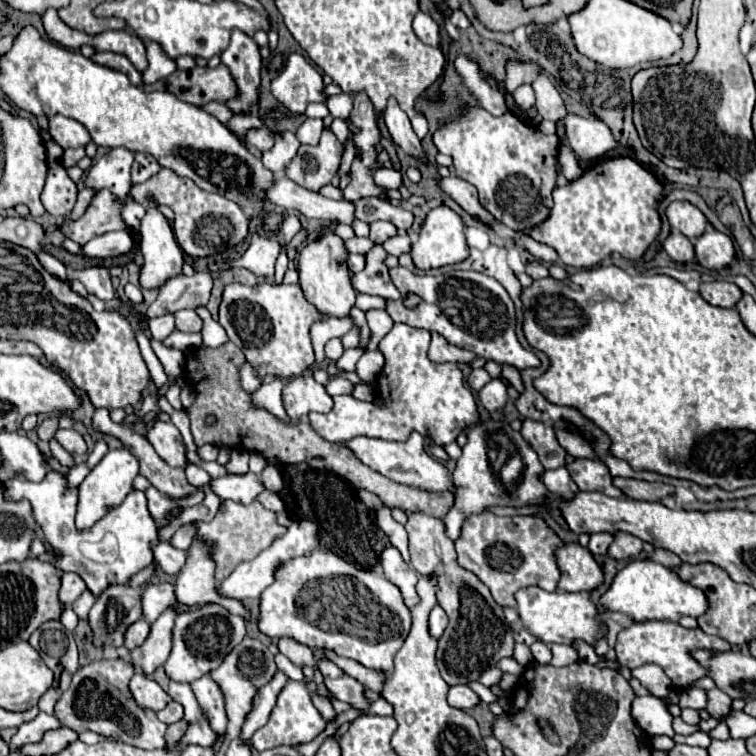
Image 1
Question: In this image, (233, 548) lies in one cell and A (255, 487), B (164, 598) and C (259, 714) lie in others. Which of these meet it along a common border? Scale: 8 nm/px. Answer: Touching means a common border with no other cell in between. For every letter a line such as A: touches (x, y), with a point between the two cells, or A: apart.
A: touches (239, 501)
B: apart
C: apart

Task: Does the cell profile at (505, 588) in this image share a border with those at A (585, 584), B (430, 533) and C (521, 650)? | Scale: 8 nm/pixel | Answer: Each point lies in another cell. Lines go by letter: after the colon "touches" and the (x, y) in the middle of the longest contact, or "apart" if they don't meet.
A: touches (558, 564)
B: touches (476, 577)
C: apart

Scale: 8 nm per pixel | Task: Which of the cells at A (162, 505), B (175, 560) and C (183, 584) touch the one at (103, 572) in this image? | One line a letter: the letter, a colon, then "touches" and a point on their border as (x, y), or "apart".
A: touches (147, 507)
B: touches (153, 549)
C: apart

